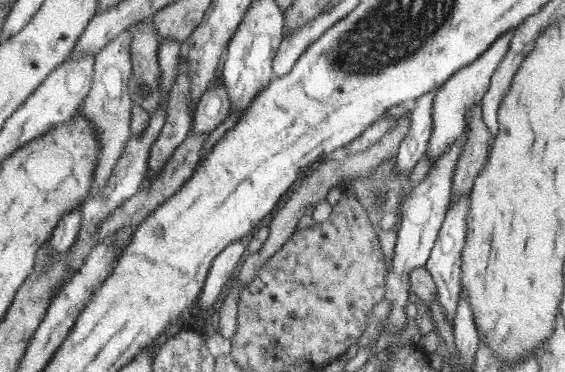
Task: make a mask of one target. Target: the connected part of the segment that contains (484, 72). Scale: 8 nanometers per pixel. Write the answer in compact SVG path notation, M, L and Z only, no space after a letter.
M510 30L497 38L483 55L480 55L472 64L458 70L438 90L435 101L433 101L433 133L429 138L429 146L427 146L426 151L430 159L429 168L435 165L435 161L443 155L443 151L455 139L467 133L465 114L471 109L471 106L483 99L485 92L489 89L494 70L502 62L504 55L510 48L513 35L515 35L515 32Z

